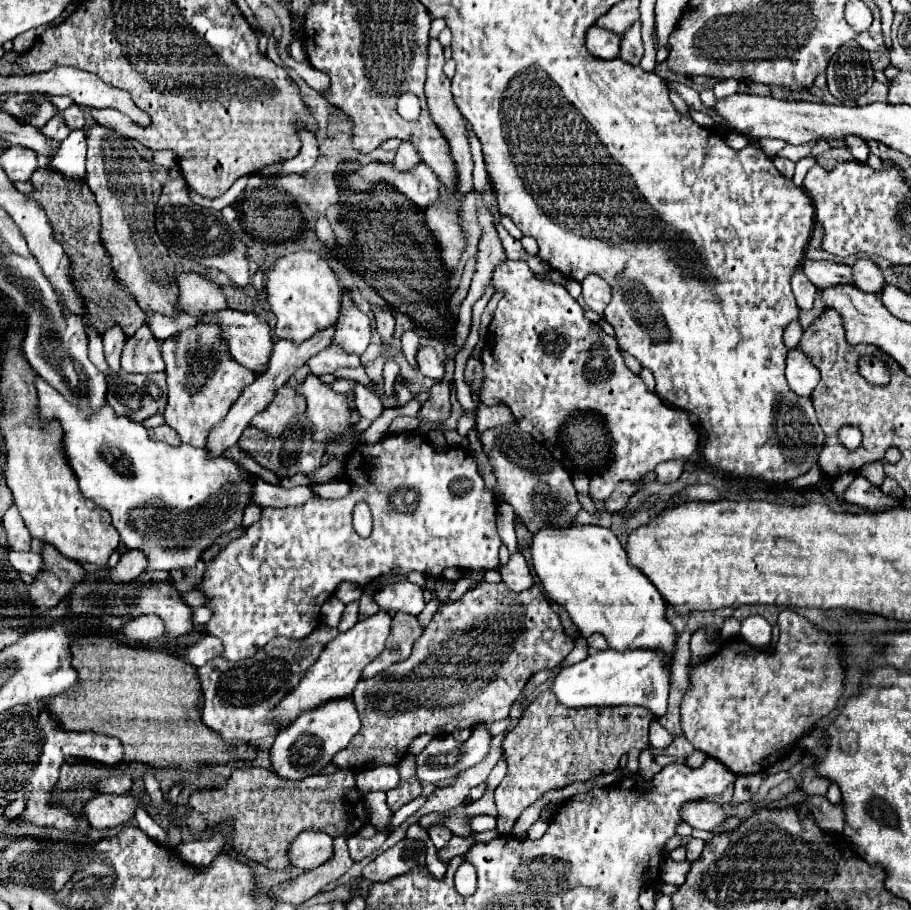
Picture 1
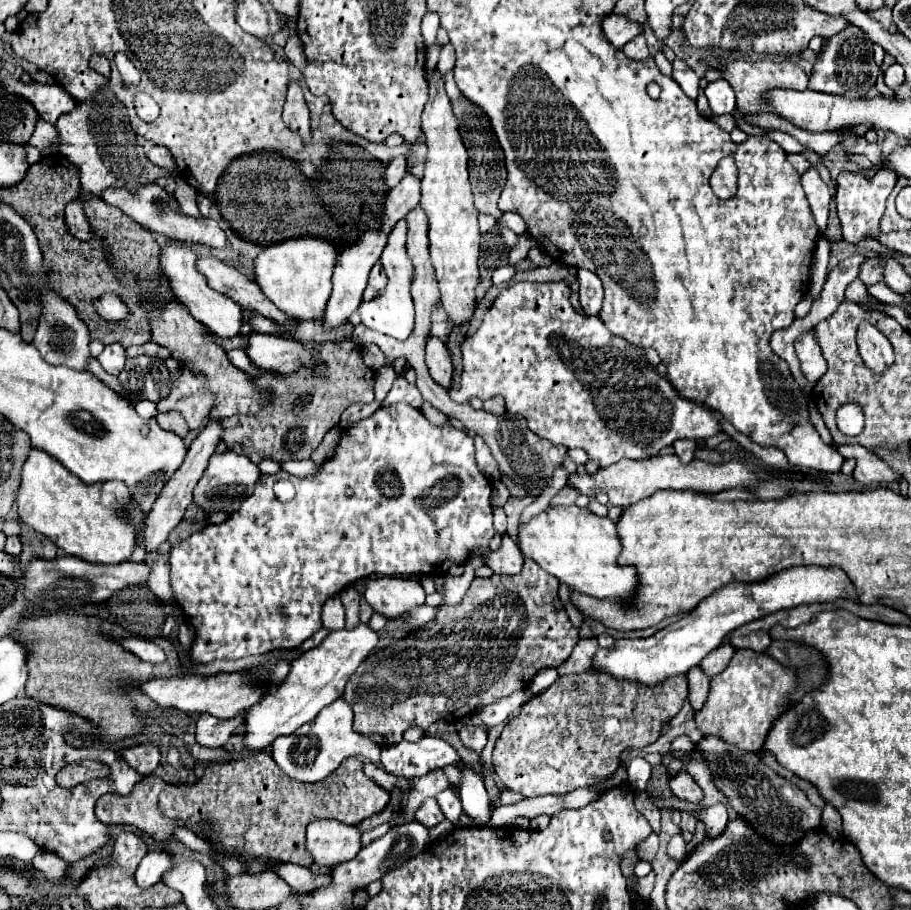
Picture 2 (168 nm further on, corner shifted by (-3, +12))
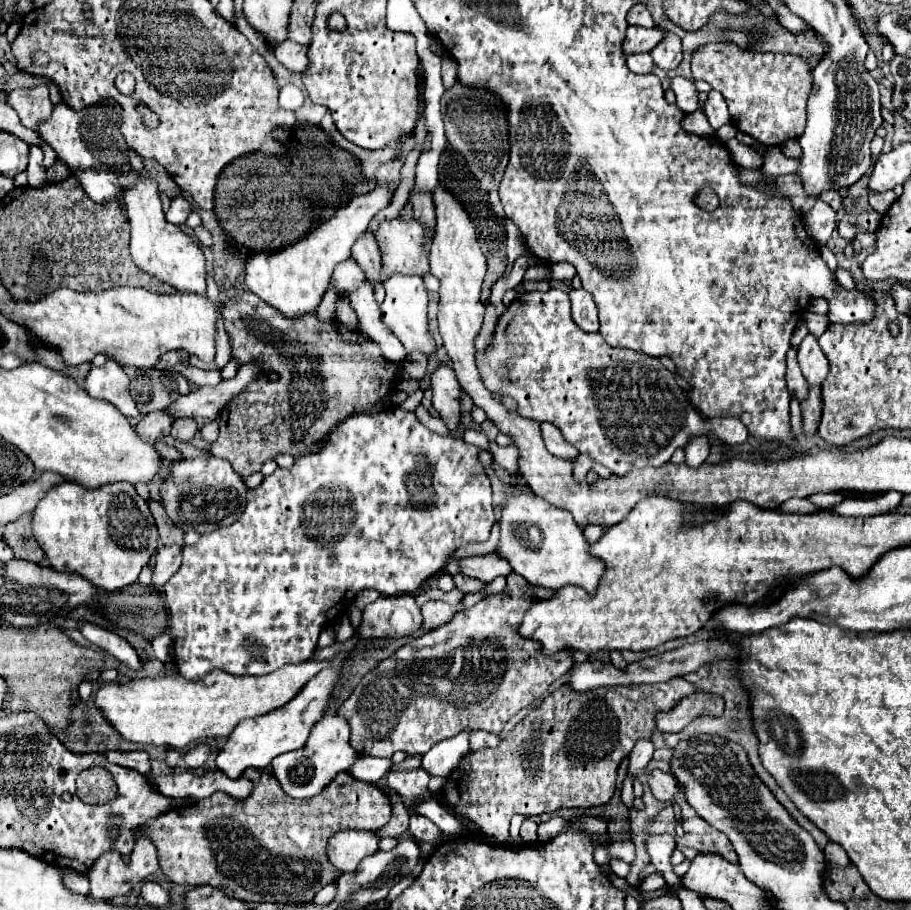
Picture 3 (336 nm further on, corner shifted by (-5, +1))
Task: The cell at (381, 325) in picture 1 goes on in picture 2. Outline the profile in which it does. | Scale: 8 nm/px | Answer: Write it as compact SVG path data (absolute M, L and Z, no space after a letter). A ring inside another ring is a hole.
M377 263L369 275L369 285L365 289L365 301L371 301L375 295L379 295L385 289L385 285L387 285L387 275L383 273L381 263Z

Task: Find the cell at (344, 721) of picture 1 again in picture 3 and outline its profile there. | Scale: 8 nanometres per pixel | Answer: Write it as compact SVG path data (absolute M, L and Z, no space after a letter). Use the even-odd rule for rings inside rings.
M325 714L311 730L309 740L303 748L293 750L289 754L277 756L273 760L273 774L281 782L283 790L293 798L311 798L319 794L339 772L349 770L357 760L357 752L349 744L349 722L341 720L341 716Z

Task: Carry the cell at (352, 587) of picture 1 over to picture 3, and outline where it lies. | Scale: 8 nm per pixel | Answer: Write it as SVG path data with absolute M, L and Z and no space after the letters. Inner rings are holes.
M381 596L363 610L363 624L357 628L361 638L403 638L421 628L421 608L415 596Z

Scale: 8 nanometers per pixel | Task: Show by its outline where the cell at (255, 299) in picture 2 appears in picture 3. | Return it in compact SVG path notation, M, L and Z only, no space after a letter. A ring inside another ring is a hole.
M223 278L221 288L223 288L223 296L225 296L225 310L223 310L225 328L227 328L227 334L229 334L229 338L231 338L233 358L237 358L239 364L245 364L245 362L249 362L249 360L259 360L259 362L263 362L261 366L263 366L265 372L277 374L277 378L273 378L273 380L265 378L265 380L261 380L261 382L255 382L255 384L251 384L249 388L245 388L239 396L231 398L231 400L227 402L227 406L223 408L221 416L219 416L219 430L221 430L221 434L219 434L219 438L211 444L211 452L213 452L215 456L219 456L219 458L229 460L231 466L233 466L233 470L235 470L239 476L245 478L245 476L249 476L249 474L259 472L261 466L263 466L267 460L275 460L279 454L291 454L291 456L297 458L297 456L315 452L315 450L323 444L323 440L329 436L329 432L331 432L333 428L337 428L337 424L341 424L343 420L347 420L347 418L353 416L353 414L359 414L359 412L369 410L377 400L381 400L381 398L391 390L391 386L393 386L393 382L395 382L395 376L397 376L395 364L387 362L387 360L383 358L383 354L379 352L379 348L375 346L375 342L363 338L361 332L349 330L349 328L345 328L345 326L341 326L341 324L321 324L321 322L317 320L315 314L307 314L307 316L301 316L301 318L285 318L279 310L275 310L275 308L269 306L267 302L263 302L263 300L261 300L259 296L255 296L253 292L245 292L245 290L241 292L241 290L237 290L237 288L229 282L229 278Z

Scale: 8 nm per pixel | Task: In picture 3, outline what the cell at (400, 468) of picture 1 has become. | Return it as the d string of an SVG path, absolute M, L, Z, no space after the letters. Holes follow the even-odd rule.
M401 408L377 412L377 414L355 414L343 424L339 424L331 434L327 446L319 454L299 456L291 470L277 468L271 476L265 476L261 486L249 490L247 506L239 522L207 532L193 546L183 548L183 564L175 576L163 586L167 610L171 614L171 638L175 648L175 662L179 674L187 680L199 680L213 670L223 670L235 676L263 676L287 664L307 662L317 646L321 630L331 624L339 614L343 614L359 590L373 588L385 596L399 596L415 592L425 580L433 578L443 570L453 552L465 544L487 542L491 528L495 524L495 514L491 506L491 484L477 460L479 448L467 444L459 438L445 438L441 434L425 428L413 412Z

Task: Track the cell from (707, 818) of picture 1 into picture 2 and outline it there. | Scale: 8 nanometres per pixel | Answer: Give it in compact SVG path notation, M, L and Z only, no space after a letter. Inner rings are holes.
M685 771L673 775L669 779L669 787L671 787L671 793L683 801L689 801L689 803L699 803L703 799L703 793L699 789L699 785L691 779L691 775L687 775Z

